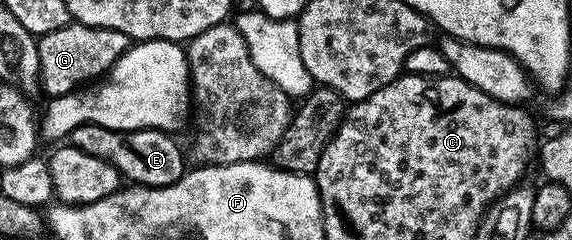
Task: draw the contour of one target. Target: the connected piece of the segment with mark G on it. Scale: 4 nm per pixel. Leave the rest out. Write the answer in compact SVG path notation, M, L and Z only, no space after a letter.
M73 21L64 25L60 30L54 30L51 34L46 34L44 36L39 37L38 40L38 62L39 62L39 77L40 77L40 86L43 90L43 93L46 92L48 95L47 97L53 98L55 96L63 96L66 93L70 93L85 85L87 82L93 81L98 77L101 77L103 74L110 71L110 68L118 61L119 57L123 55L130 47L132 41L129 36L126 34L121 34L120 31L116 30L108 30L107 28L98 28L98 27L88 27L86 24L82 24L78 21Z

